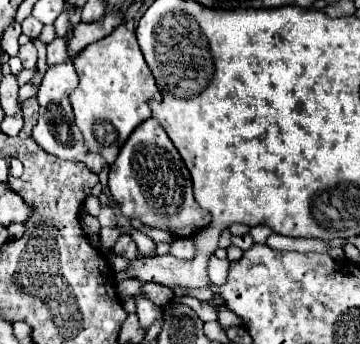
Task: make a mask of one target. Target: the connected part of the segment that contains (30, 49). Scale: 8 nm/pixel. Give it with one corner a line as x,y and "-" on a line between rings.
32,42
20,46
20,60
22,60
22,66
24,68
34,68
36,66
36,60
38,60
38,52
36,52
36,46

